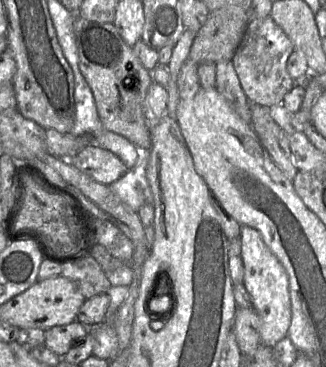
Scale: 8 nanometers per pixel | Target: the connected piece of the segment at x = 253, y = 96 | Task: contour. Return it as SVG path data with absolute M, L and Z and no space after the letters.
M272 16L249 21L232 63L250 102L268 107L282 103L296 82L287 71L287 61L294 50L293 42Z

